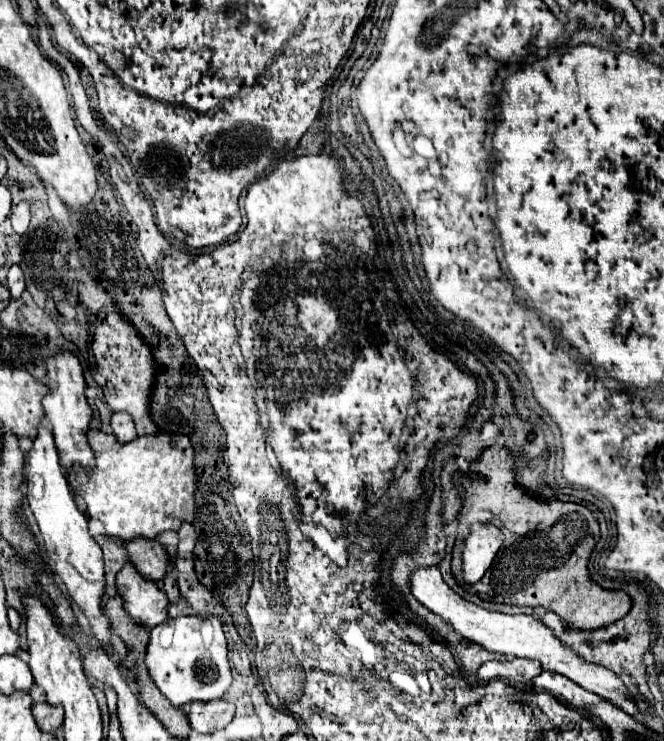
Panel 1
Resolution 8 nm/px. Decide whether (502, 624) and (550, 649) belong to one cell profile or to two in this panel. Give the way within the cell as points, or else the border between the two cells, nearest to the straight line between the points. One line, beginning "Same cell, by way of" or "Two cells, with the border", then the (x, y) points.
Same cell, by way of (527, 632)

